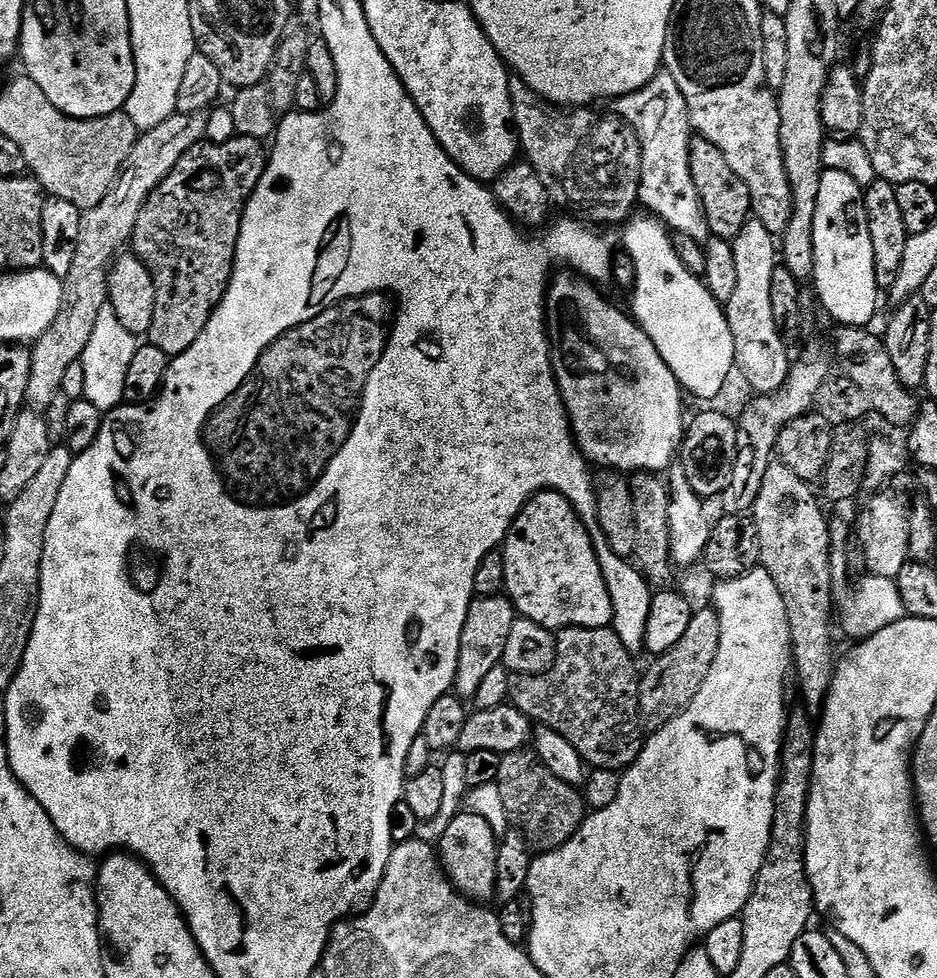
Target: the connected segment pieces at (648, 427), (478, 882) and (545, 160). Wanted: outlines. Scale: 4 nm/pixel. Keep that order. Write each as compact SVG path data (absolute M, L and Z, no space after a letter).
M567 274L568 276L557 275L551 281L548 289L548 299L546 301L546 323L548 325L548 339L552 349L552 368L556 371L556 381L560 387L560 397L564 399L564 408L568 412L568 422L572 425L572 434L576 442L576 447L589 465L601 464L604 470L615 470L621 474L631 474L634 472L651 472L653 474L664 474L673 467L677 459L680 445L684 443L684 430L686 427L686 415L684 416L685 393L682 391L680 383L674 378L674 374L666 366L662 354L650 342L650 338L640 329L639 324L627 311L615 308L602 293L599 292L595 283L589 282L579 274Z
M467 810L460 813L444 828L438 843L440 866L451 880L453 888L460 895L473 902L488 902L496 894L498 878L498 838L494 830L490 830L490 822L486 818L478 818L478 814Z
M518 78L509 79L508 89L520 152L538 170L549 197L580 204L589 221L617 225L627 221L640 198L642 150L635 130L619 116L603 116L588 106L571 110L545 106L545 100Z

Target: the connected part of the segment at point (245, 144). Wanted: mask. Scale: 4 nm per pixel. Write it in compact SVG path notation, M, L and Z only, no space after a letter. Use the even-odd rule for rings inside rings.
M236 135L230 142L210 144L201 142L186 150L184 157L174 166L172 173L155 188L138 214L131 251L154 276L154 322L150 326L147 343L158 346L169 358L180 356L206 330L206 322L222 302L232 280L232 267L236 261L238 234L244 217L244 207L254 194L258 182L268 165L269 149L252 137Z

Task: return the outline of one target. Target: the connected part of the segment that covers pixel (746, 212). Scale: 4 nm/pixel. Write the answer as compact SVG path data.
M693 135L690 142L690 178L694 178L694 190L698 190L709 233L732 241L738 230L742 230L742 226L746 226L746 222L752 216L750 190L746 190L746 182L742 182L742 178L734 174L730 162L726 162L722 150L718 150L714 142L698 135Z

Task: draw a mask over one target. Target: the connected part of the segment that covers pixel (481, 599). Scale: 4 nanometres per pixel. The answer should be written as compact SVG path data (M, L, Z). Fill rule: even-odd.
M507 595L499 596L476 596L473 599L470 610L466 614L466 626L462 626L462 642L458 646L458 670L456 671L456 682L454 685L455 695L461 700L471 701L474 694L478 694L480 684L487 677L494 666L502 663L506 654L506 641L510 638L510 626L518 619L516 607L512 605Z

